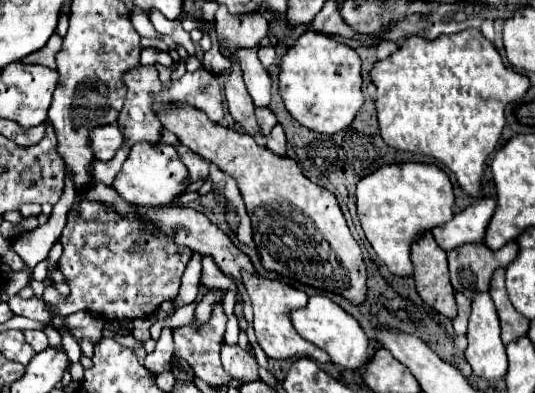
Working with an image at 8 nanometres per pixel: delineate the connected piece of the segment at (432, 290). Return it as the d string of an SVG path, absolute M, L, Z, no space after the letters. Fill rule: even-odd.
M424 232L418 240L412 242L412 264L416 290L424 304L448 318L454 318L456 302L448 278L446 252L440 250L430 232Z

